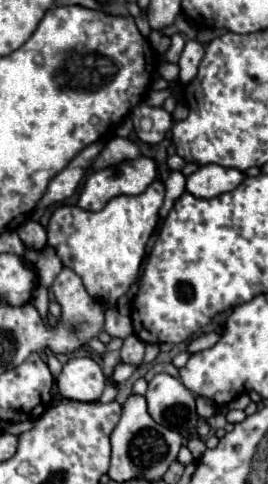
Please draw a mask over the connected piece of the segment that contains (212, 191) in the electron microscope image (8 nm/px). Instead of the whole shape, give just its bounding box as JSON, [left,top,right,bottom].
[186,165,246,199]

